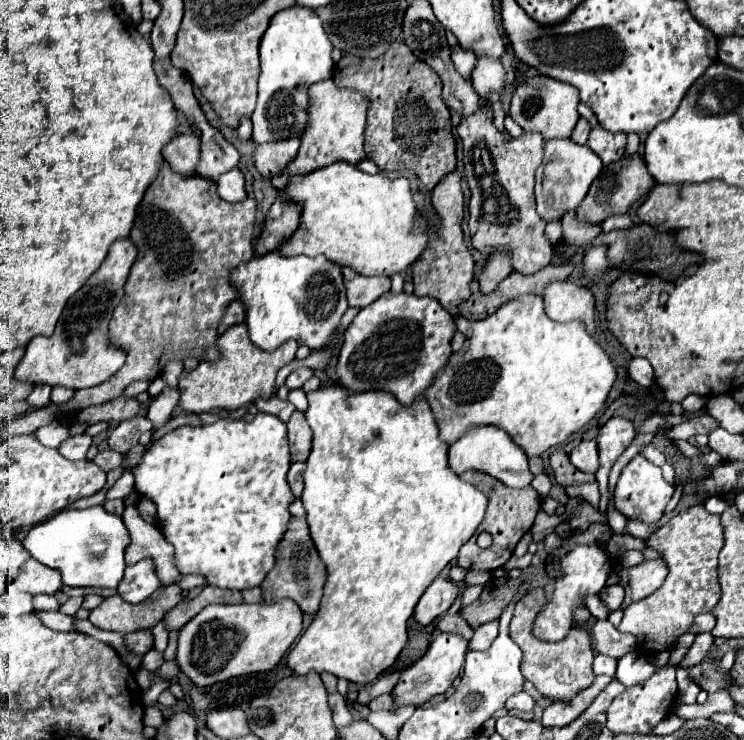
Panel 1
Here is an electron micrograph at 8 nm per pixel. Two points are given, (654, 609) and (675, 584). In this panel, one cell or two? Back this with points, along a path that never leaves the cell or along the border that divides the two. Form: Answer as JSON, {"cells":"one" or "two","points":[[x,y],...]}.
{"cells":"one","points":[[677,609]]}

